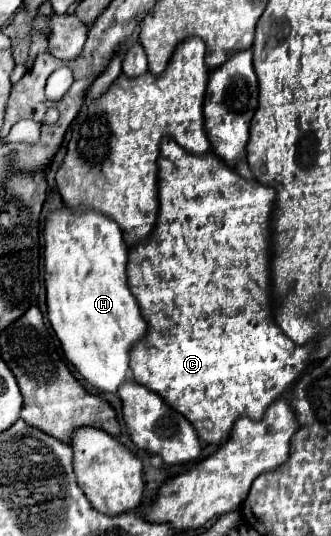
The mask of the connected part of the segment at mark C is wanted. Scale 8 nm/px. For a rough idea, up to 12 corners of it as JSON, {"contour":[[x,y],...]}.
{"contour":[[164,138],[134,380],[208,444],[304,372],[276,192]]}

